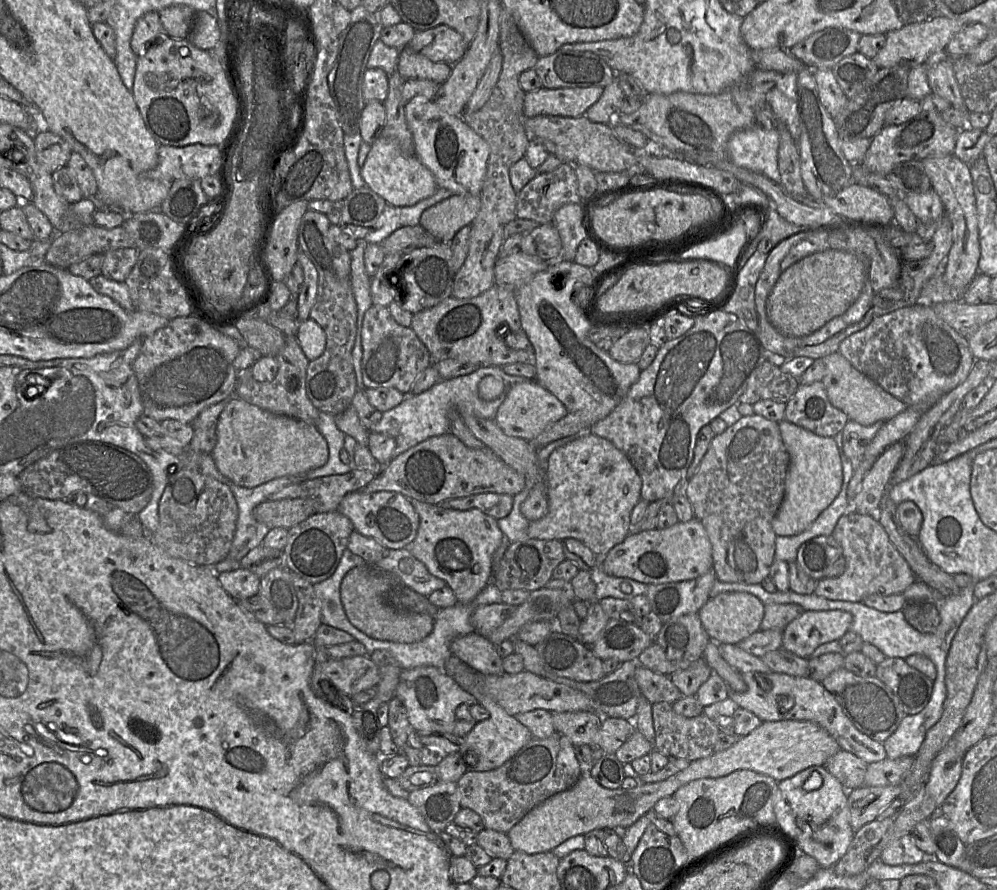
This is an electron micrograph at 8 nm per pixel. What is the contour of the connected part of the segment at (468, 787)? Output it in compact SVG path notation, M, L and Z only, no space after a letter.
M564 735L532 738L502 766L483 772L466 771L457 781L462 808L476 812L487 829L508 833L531 809L549 797L571 788L582 772L575 746Z

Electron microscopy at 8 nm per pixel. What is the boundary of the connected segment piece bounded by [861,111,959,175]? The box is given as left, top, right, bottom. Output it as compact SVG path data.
M920 112L916 117L899 125L885 125L871 139L862 164L872 172L886 175L897 165L909 160L923 160L931 156L953 154L959 129L946 123L941 112Z

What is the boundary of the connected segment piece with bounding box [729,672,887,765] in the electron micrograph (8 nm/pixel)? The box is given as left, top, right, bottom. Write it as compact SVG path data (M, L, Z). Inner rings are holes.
M777 672L741 674L747 684L747 690L743 693L730 691L729 698L736 702L739 707L755 714L762 722L780 720L813 722L829 733L841 749L858 756L868 765L887 758L883 743L860 732L845 715L834 695L810 676L798 677ZM762 678L766 679L769 685L763 683Z

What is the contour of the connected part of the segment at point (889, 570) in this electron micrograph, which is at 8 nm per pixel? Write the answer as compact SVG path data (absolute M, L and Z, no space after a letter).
M847 512L839 518L831 535L842 547L846 568L839 577L818 580L814 591L816 595L829 600L862 602L872 594L902 594L918 580L883 526L871 515Z

